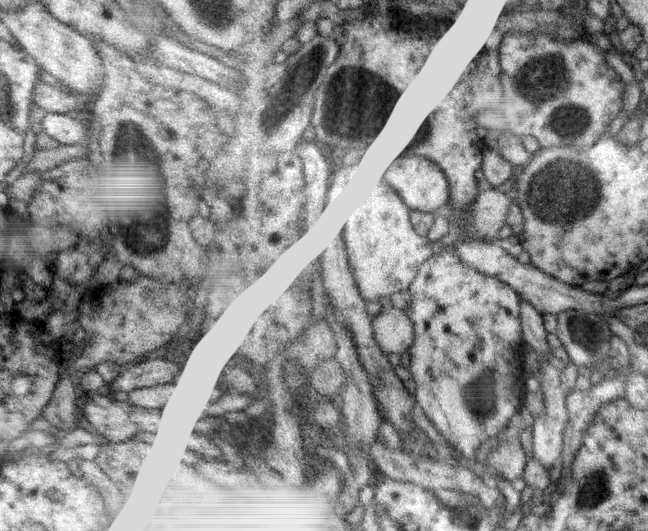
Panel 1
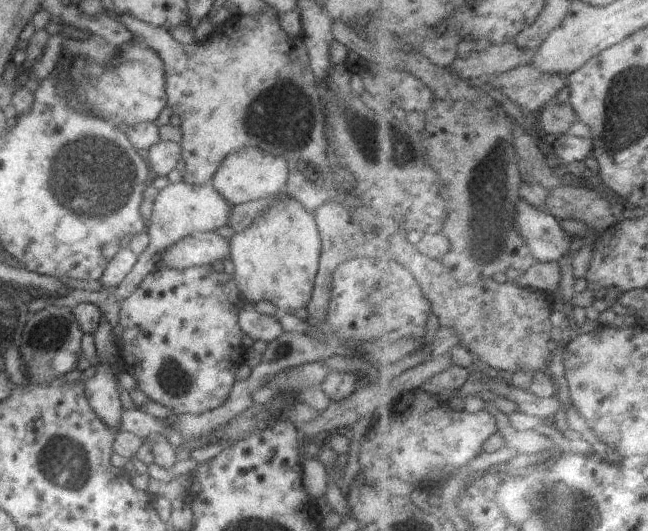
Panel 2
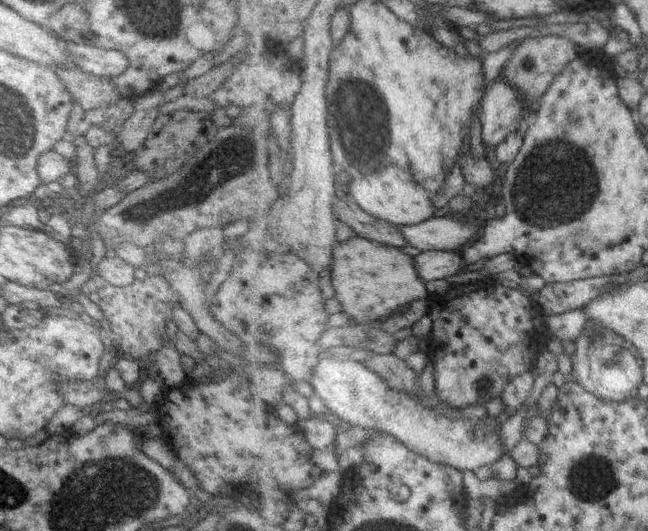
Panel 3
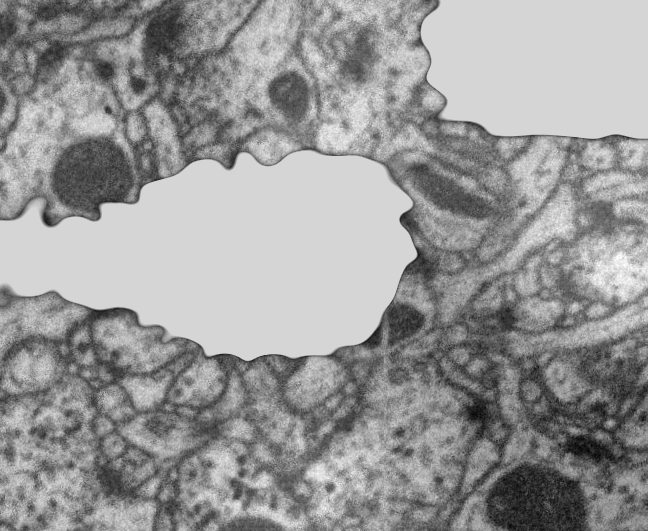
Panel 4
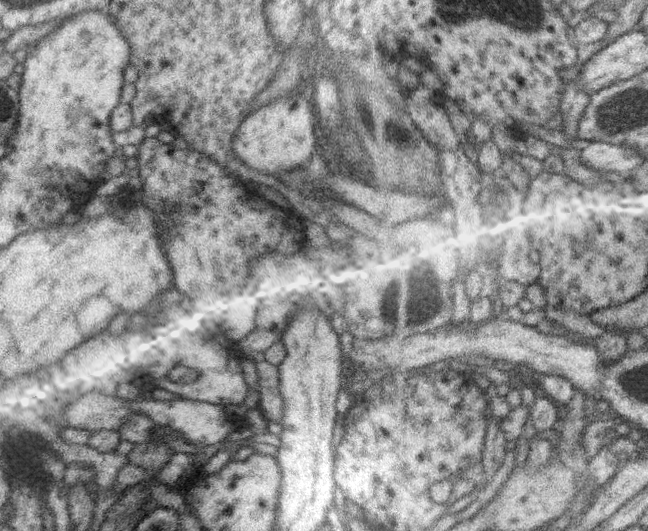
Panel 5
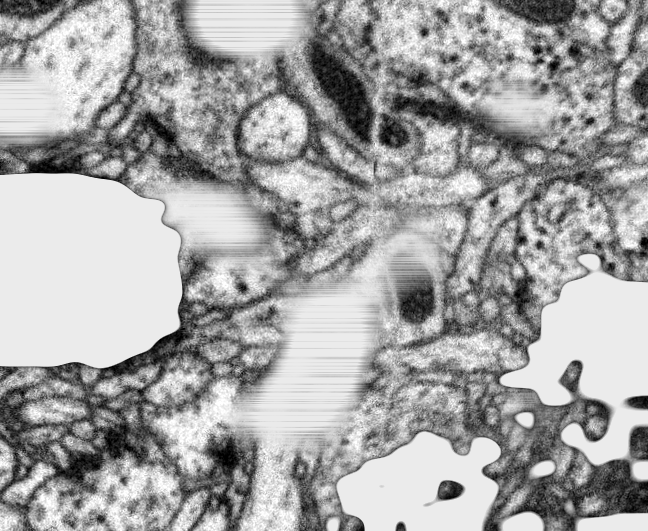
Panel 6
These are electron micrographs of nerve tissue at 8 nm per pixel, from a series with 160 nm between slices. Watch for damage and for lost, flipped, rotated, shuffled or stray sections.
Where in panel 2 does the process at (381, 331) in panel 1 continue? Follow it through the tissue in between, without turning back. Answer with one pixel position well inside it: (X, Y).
(264, 328)

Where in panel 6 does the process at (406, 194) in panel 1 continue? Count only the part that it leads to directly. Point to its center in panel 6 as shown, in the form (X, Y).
(277, 128)

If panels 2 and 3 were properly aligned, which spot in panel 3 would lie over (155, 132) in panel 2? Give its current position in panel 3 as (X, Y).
(491, 149)

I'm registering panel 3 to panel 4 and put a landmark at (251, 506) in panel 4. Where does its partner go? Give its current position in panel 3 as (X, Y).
(391, 512)

